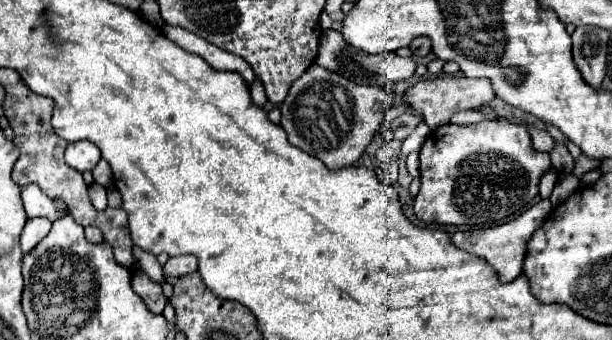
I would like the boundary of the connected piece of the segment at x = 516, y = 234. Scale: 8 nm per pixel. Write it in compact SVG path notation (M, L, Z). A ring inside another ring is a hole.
M546 199L546 201L540 201L540 203L532 205L528 211L524 211L520 217L516 217L516 219L508 221L508 223L502 223L502 225L496 225L496 227L488 227L488 229L460 231L460 233L454 235L454 243L460 249L464 249L468 253L474 253L474 255L482 257L484 261L488 261L502 281L512 281L518 275L522 275L522 267L524 267L526 251L528 251L528 241L534 235L534 231L540 229L542 223L548 219L550 211L552 211L552 205Z

